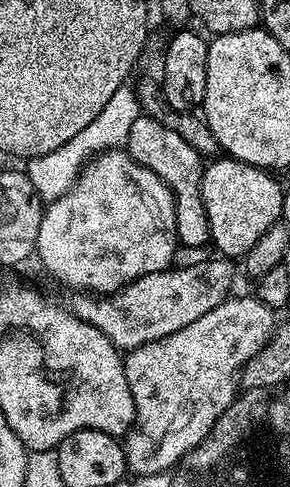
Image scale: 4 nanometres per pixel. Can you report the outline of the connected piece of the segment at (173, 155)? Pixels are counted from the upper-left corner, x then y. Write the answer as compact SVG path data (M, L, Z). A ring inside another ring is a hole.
M141 113L130 128L126 150L130 158L138 161L150 173L158 173L158 177L170 189L174 197L176 210L176 238L179 246L209 245L212 238L210 221L206 217L206 209L202 205L202 173L205 160L190 145L190 141L182 141L174 129L162 125L152 115Z

